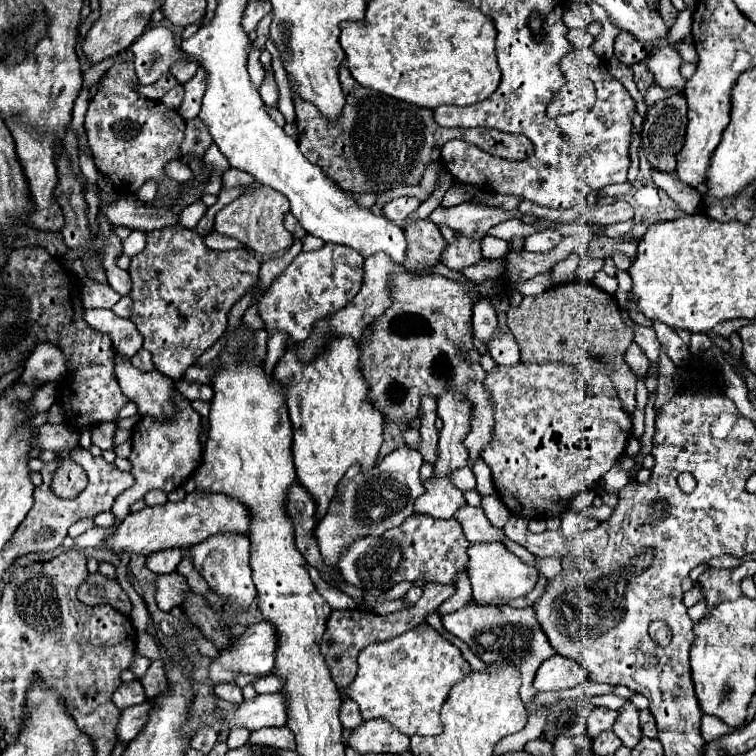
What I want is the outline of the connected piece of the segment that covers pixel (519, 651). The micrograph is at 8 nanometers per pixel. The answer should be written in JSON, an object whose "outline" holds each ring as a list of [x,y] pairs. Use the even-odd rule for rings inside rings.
{"outline":[[[466,604],[456,612],[444,614],[442,624],[450,634],[454,634],[462,642],[466,642],[470,646],[470,650],[486,664],[510,662],[510,664],[518,666],[520,674],[522,674],[522,688],[520,688],[522,702],[526,704],[526,708],[532,714],[544,708],[544,706],[534,704],[534,698],[538,692],[532,686],[532,682],[534,682],[534,676],[536,676],[536,670],[540,668],[540,664],[554,654],[554,648],[550,646],[550,642],[546,642],[546,634],[542,634],[542,628],[538,626],[538,620],[534,618],[534,608],[516,610],[510,606]]]}

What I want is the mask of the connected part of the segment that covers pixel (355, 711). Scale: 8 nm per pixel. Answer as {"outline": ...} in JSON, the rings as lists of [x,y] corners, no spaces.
{"outline":[[[350,698],[343,699],[339,719],[344,728],[357,728],[363,721],[358,704]]]}

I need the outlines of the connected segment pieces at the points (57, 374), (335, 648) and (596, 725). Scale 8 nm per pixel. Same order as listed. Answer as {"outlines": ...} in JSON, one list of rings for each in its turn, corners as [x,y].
{"outlines":[[[[40,342],[32,352],[32,356],[28,358],[20,380],[28,384],[46,384],[60,380],[66,372],[66,362],[68,358],[58,346],[50,342]]],[[[426,584],[422,598],[414,606],[400,610],[400,612],[394,612],[394,614],[386,614],[386,616],[378,616],[378,614],[366,612],[366,610],[360,610],[360,608],[356,608],[356,610],[334,610],[332,616],[326,622],[326,632],[324,632],[322,642],[320,642],[320,652],[326,660],[326,666],[332,674],[332,680],[336,682],[336,686],[346,688],[354,680],[356,668],[358,668],[356,658],[358,658],[360,650],[364,650],[366,646],[374,644],[374,642],[392,640],[392,638],[408,632],[410,628],[416,628],[420,622],[424,622],[424,618],[430,612],[434,612],[454,592],[456,592],[454,584]]],[[[594,708],[594,714],[590,714],[588,718],[588,736],[596,738],[600,732],[610,730],[612,724],[616,722],[618,712],[608,710],[608,708]]]]}

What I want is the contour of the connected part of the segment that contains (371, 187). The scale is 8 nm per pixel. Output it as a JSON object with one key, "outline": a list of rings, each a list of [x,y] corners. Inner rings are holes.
{"outline":[[[342,64],[340,66],[340,84],[346,96],[346,106],[342,108],[340,116],[330,120],[318,112],[318,108],[300,96],[294,98],[294,108],[296,108],[296,128],[298,128],[298,146],[302,154],[312,162],[322,168],[322,172],[332,178],[342,190],[362,194],[362,192],[384,192],[392,190],[398,186],[412,186],[422,180],[424,168],[440,158],[442,146],[452,139],[466,140],[494,156],[506,158],[506,160],[524,160],[534,152],[532,142],[522,136],[522,134],[508,134],[500,132],[494,128],[442,128],[434,122],[434,114],[428,108],[420,108],[408,102],[400,102],[396,98],[390,98],[386,94],[380,94],[376,90],[360,86],[350,70]]]}

